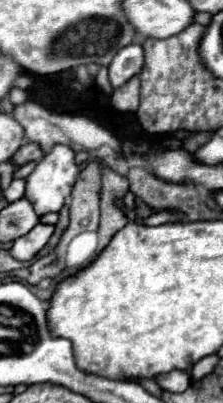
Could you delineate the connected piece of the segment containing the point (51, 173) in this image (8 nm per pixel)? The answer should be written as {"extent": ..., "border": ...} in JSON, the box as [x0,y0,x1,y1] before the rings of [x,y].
{"extent":[25,146,79,216],"border":[[[55,146],[43,162],[26,178],[25,197],[33,204],[37,216],[59,212],[71,194],[79,170],[75,152],[69,146]]]}

